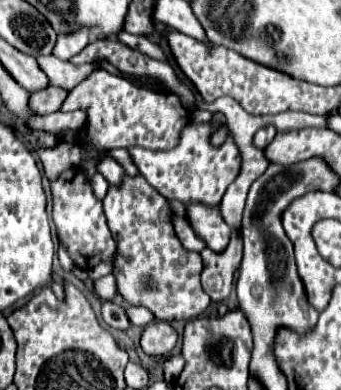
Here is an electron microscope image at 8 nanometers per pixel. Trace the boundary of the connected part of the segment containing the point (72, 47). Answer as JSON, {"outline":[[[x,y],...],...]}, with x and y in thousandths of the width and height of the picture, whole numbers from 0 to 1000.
{"outline":[[[238,67],[238,72],[220,77],[220,82],[173,87],[155,138],[161,138],[167,149],[179,149],[179,154],[202,154],[214,138],[232,138],[255,113],[261,113],[261,72]]]}

